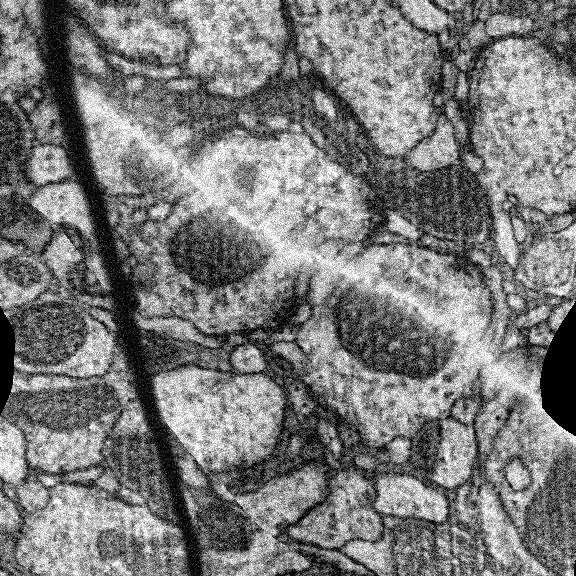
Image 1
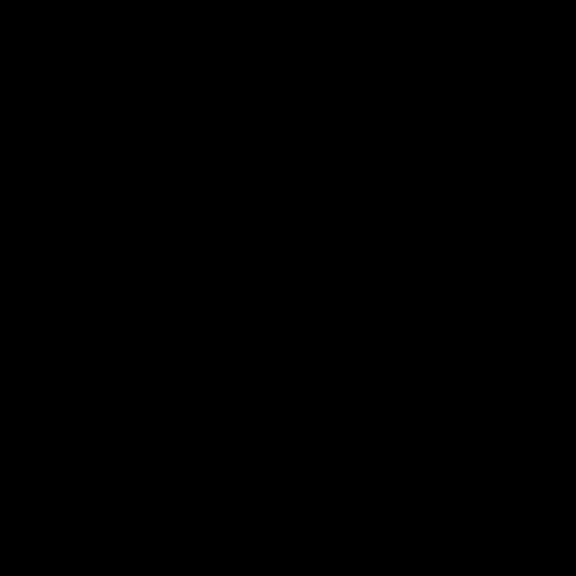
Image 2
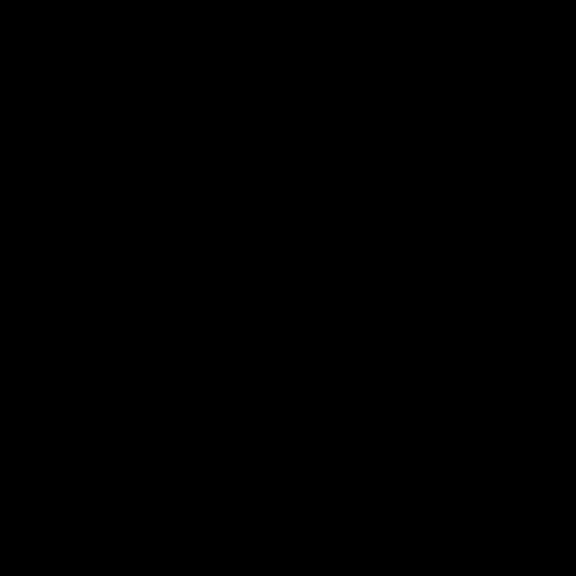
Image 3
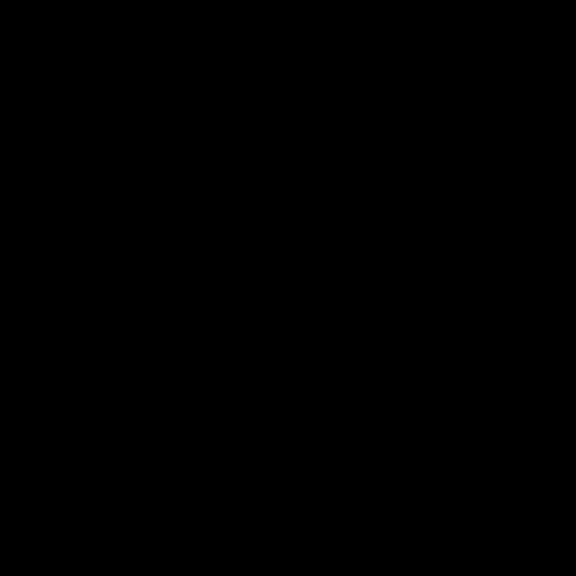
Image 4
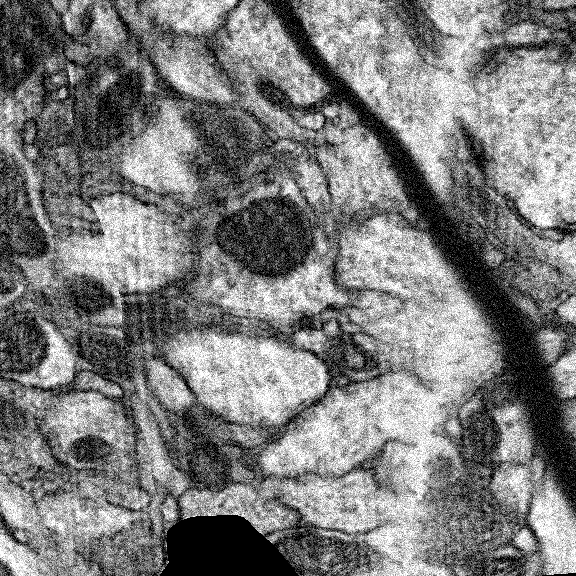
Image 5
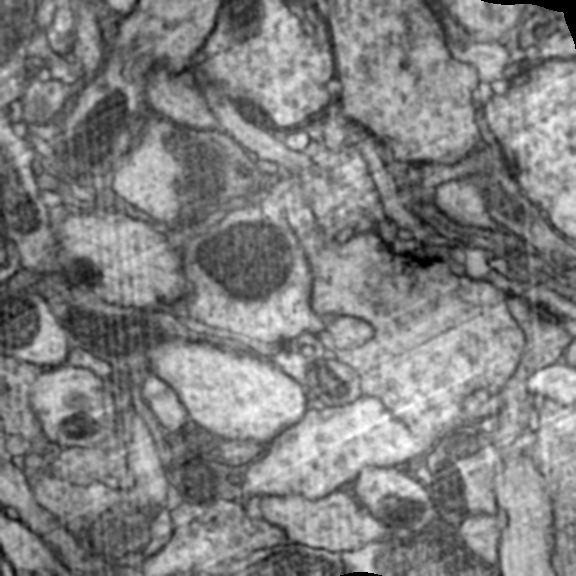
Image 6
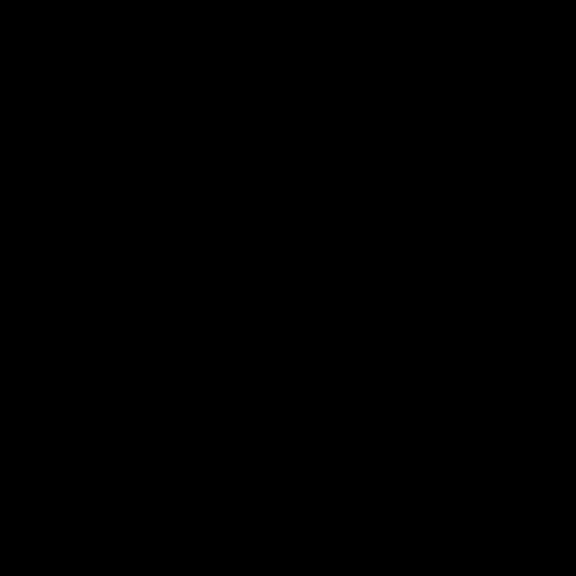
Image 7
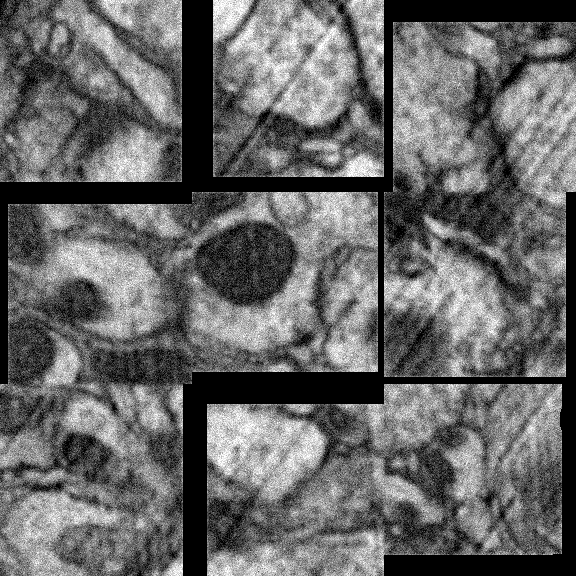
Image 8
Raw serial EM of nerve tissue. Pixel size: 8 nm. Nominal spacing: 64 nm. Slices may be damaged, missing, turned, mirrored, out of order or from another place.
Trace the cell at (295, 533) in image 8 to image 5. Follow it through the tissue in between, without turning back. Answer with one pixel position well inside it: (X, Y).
(271, 485)

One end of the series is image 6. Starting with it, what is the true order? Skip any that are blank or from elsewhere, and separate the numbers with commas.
6, 5, 8, 1

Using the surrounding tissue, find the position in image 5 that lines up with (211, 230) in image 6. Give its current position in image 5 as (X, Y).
(232, 208)

